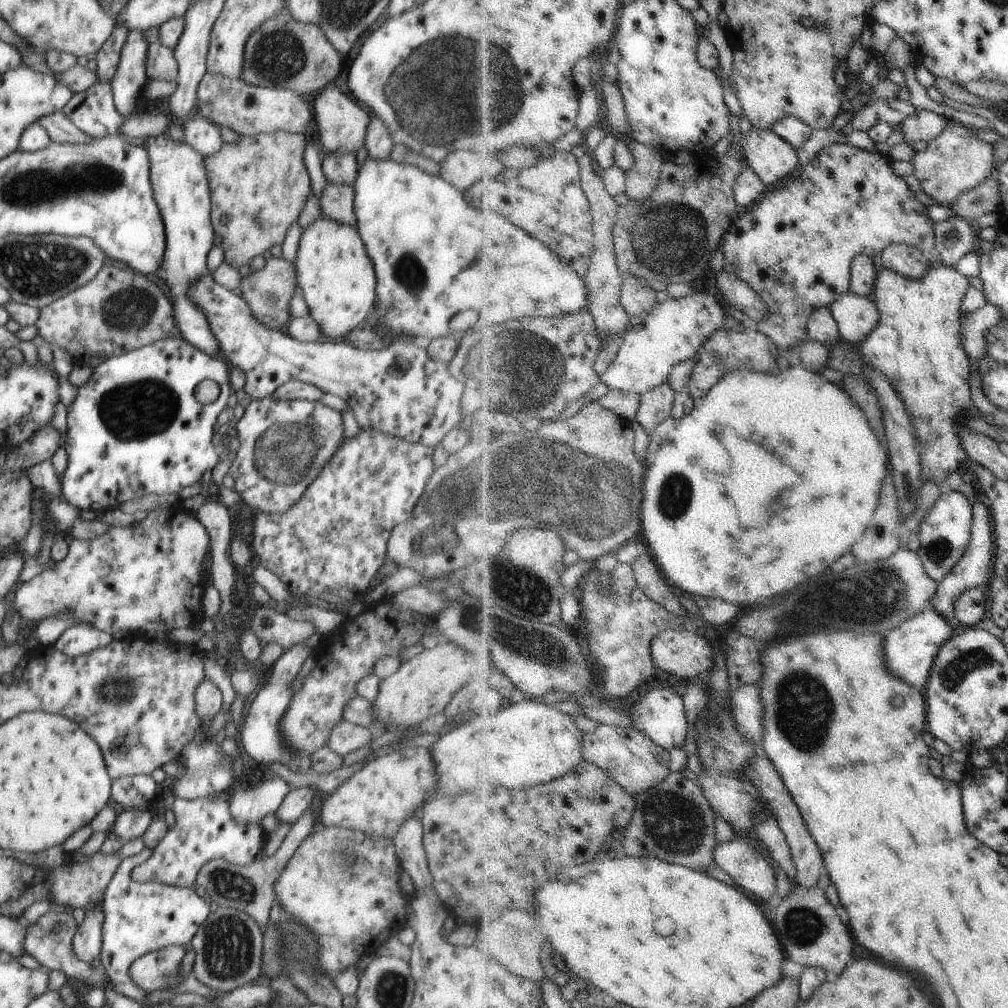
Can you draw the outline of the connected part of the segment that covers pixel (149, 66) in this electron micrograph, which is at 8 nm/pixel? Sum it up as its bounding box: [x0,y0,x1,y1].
[146,41,178,80]

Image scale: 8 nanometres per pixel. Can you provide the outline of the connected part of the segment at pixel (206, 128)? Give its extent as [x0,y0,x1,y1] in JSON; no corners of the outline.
[182,116,222,157]

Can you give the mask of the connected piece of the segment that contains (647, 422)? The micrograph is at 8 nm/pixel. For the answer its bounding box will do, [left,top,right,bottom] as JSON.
[637,381,678,434]

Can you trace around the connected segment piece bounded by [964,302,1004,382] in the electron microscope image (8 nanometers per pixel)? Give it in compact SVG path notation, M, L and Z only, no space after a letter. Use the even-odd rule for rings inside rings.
M988 302L972 314L964 314L964 348L968 350L968 360L976 363L974 365L974 377L978 382L981 381L981 378L977 372L977 363L986 354L986 350L984 350L984 330L992 328L1003 318L1004 314L1002 314L1000 308Z

